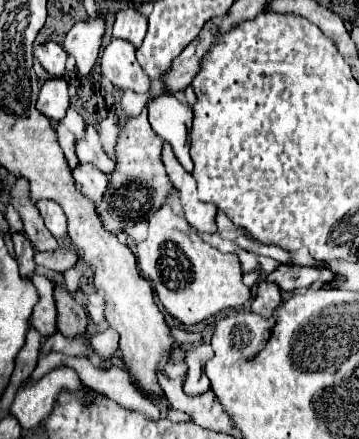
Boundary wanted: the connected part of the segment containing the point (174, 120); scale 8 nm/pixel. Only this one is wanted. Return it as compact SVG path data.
M159 93L149 95L147 99L147 113L153 131L171 143L175 157L179 163L191 171L193 161L189 157L189 129L191 127L191 111L179 103L173 93Z

